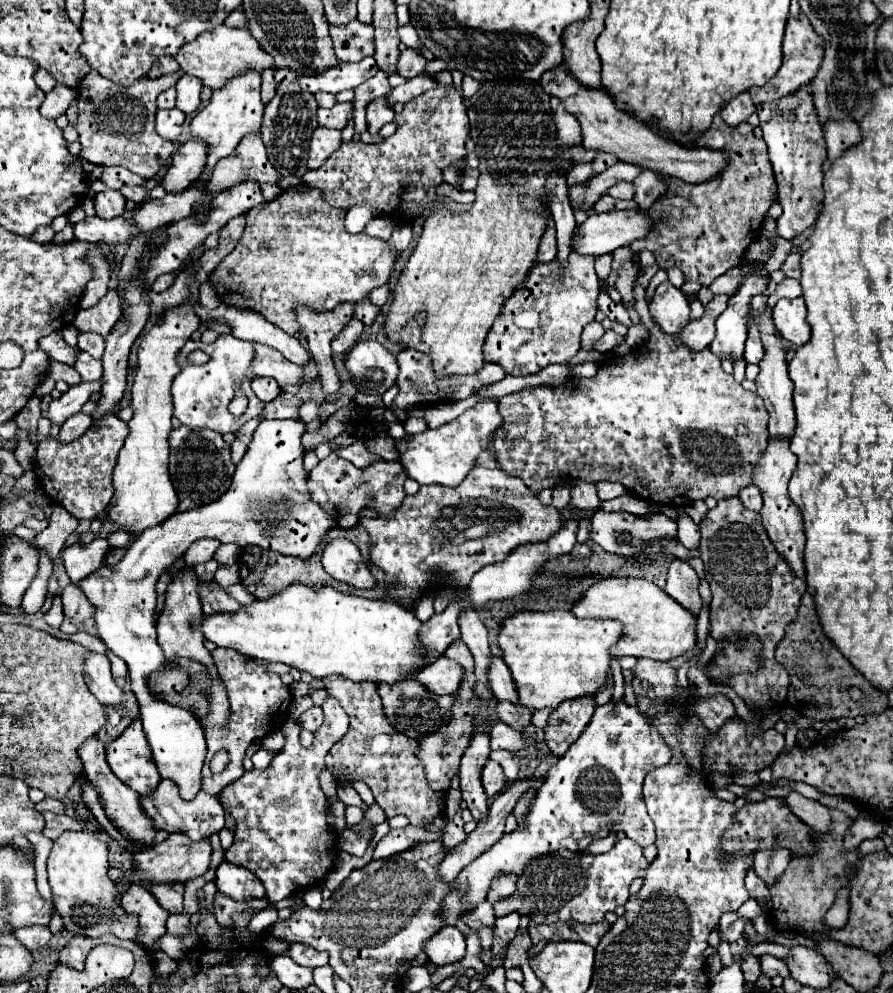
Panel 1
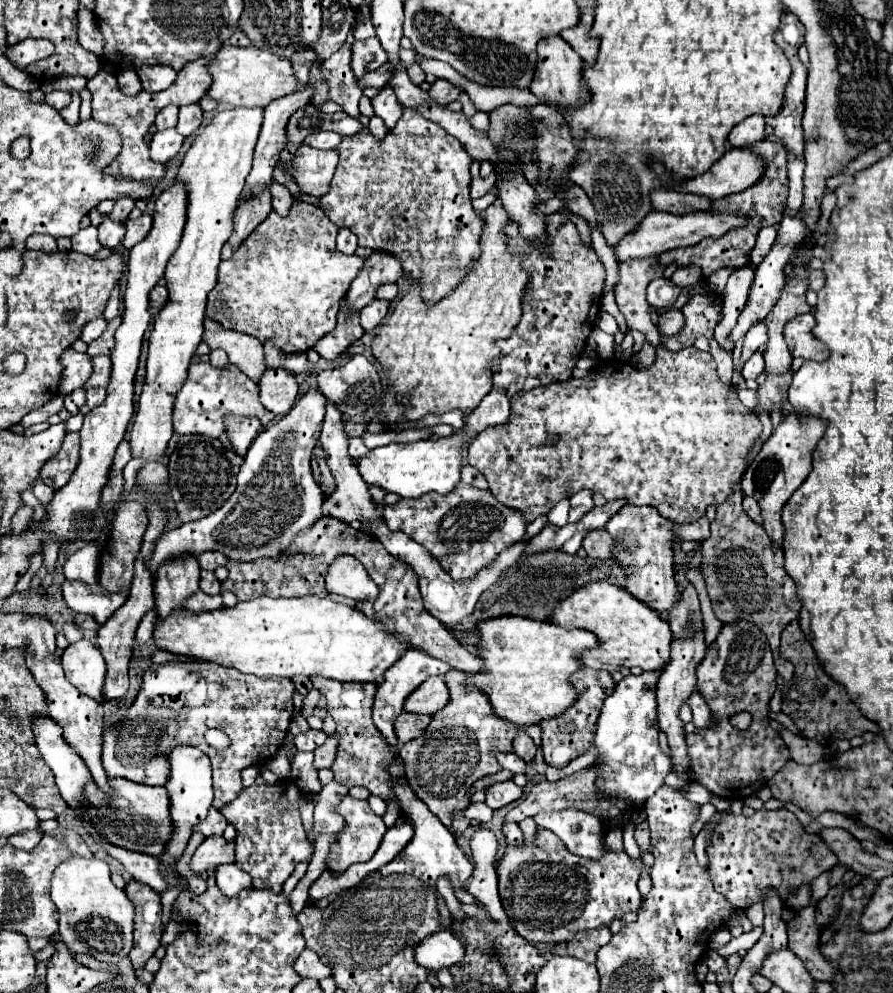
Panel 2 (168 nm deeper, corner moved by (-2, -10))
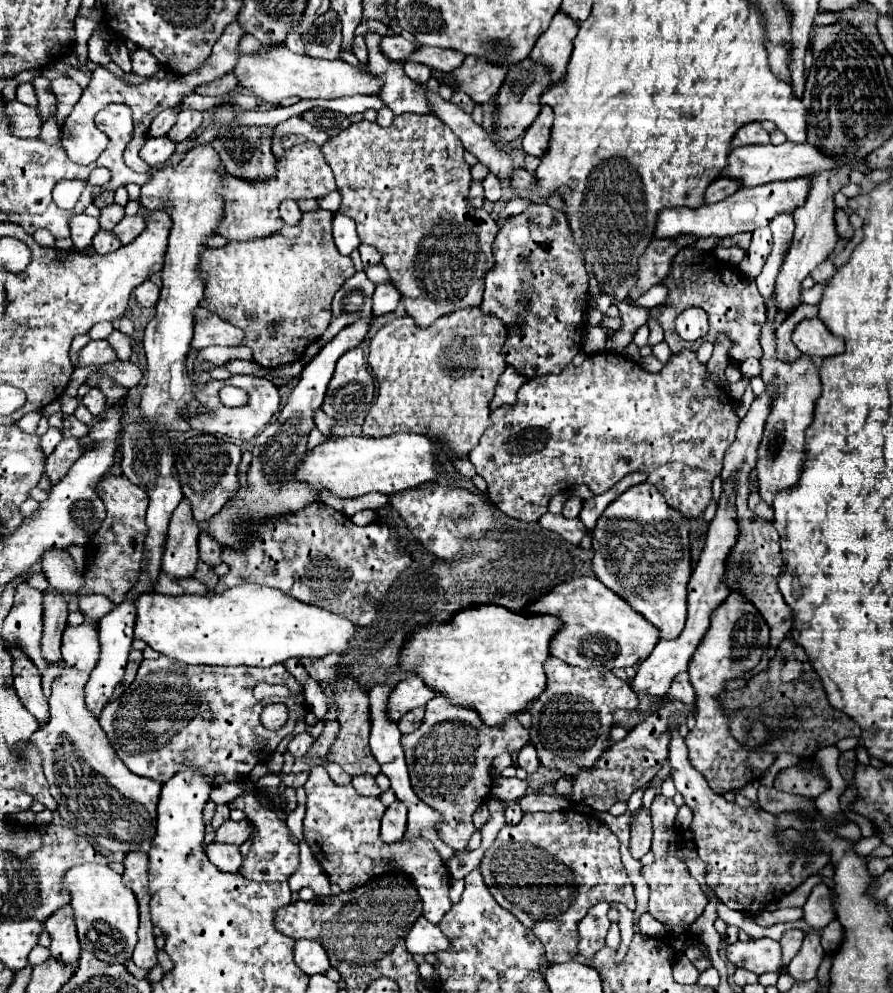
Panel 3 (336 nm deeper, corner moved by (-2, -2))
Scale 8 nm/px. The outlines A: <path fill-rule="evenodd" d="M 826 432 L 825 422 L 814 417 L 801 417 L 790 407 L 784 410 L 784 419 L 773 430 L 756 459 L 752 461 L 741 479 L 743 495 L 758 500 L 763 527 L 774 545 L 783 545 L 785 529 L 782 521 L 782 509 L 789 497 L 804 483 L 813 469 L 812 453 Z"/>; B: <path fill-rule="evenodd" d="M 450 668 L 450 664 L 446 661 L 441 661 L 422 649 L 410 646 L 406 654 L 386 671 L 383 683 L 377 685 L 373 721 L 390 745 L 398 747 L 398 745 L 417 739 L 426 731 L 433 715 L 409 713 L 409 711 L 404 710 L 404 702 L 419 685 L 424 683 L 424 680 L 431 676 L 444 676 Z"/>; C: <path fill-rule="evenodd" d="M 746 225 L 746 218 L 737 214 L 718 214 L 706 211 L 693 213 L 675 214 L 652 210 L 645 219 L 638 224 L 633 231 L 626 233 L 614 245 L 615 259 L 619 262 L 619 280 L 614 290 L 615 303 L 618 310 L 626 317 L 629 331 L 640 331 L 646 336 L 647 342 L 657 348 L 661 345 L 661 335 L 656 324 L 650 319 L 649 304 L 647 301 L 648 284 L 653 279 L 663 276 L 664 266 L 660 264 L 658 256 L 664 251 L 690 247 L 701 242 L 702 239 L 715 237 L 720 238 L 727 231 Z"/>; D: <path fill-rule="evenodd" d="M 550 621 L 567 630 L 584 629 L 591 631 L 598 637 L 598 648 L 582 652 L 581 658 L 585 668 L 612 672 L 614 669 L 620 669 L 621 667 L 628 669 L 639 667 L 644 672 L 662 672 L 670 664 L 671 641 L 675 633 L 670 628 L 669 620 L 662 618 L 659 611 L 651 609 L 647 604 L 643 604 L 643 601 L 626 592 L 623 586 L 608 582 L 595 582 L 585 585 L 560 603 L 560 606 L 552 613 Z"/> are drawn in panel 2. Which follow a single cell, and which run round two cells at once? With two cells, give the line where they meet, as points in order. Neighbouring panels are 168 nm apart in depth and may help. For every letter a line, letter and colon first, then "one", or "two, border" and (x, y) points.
A: one
B: two, border (403, 709), (392, 723), (398, 744)
C: two, border (657, 257), (634, 257), (619, 262)
D: one

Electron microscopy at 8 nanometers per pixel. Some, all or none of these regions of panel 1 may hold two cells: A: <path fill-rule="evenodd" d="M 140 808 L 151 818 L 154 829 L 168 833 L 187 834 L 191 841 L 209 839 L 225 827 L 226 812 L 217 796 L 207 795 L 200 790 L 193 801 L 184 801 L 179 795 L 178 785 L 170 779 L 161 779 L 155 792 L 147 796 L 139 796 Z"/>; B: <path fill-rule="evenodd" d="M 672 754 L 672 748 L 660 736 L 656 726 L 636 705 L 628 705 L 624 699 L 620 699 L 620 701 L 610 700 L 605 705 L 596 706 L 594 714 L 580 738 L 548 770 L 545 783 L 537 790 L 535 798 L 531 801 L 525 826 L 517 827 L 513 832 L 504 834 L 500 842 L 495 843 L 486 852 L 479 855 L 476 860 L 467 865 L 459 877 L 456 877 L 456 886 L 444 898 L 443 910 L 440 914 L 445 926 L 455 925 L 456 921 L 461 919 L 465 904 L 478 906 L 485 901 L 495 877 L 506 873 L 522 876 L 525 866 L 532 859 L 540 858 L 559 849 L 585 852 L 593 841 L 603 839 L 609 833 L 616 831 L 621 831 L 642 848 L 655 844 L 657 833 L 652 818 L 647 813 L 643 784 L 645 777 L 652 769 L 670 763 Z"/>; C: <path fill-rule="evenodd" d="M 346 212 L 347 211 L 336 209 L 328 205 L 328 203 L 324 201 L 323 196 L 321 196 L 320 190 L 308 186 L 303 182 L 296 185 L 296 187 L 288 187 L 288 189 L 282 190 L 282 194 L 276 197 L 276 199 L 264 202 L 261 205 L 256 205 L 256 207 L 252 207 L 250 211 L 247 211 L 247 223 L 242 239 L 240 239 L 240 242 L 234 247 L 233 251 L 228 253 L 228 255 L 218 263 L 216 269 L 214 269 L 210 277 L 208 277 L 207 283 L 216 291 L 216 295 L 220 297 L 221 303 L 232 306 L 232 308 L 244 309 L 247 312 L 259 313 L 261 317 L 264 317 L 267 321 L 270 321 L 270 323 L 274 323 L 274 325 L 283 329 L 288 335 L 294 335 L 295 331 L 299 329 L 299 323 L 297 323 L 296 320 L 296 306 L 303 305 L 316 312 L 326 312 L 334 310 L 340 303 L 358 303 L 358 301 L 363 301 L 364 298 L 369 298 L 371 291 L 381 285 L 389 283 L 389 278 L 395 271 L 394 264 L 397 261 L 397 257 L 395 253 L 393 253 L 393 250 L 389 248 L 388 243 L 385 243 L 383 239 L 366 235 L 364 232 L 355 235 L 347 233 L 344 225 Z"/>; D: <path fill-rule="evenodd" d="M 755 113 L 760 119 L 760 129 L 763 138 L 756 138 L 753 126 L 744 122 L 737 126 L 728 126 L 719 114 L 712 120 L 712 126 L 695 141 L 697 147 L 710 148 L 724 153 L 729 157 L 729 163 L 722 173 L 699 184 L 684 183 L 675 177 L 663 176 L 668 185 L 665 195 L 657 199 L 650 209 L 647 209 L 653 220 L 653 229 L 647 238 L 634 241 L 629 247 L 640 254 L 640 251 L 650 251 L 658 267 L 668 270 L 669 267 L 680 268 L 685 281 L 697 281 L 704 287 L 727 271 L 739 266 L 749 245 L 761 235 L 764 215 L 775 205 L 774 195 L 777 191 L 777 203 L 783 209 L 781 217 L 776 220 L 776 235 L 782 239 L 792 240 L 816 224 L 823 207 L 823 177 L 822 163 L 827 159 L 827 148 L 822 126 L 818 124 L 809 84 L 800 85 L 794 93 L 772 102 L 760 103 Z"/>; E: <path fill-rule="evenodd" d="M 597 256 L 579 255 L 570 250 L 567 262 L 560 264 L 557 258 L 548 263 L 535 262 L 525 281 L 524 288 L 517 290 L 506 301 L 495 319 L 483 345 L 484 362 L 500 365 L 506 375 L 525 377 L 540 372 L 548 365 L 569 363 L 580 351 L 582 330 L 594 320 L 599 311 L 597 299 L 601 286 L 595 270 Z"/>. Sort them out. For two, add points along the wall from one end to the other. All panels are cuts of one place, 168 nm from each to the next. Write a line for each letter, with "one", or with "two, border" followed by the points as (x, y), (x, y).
A: one
B: one
C: one
D: two, border (763, 138), (770, 164), (777, 190)
E: one

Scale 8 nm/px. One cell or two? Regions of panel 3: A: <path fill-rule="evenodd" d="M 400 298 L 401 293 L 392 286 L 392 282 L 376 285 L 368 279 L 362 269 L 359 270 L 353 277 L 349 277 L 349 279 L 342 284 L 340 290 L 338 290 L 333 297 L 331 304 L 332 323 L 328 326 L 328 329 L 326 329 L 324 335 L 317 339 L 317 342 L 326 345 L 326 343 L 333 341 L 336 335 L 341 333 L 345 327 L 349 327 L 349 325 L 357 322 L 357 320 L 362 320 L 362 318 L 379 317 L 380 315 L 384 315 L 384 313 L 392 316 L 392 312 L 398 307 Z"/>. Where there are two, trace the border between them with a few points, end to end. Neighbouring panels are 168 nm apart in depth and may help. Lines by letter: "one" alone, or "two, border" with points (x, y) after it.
A: two, border (376, 285), (371, 296), (373, 316)

